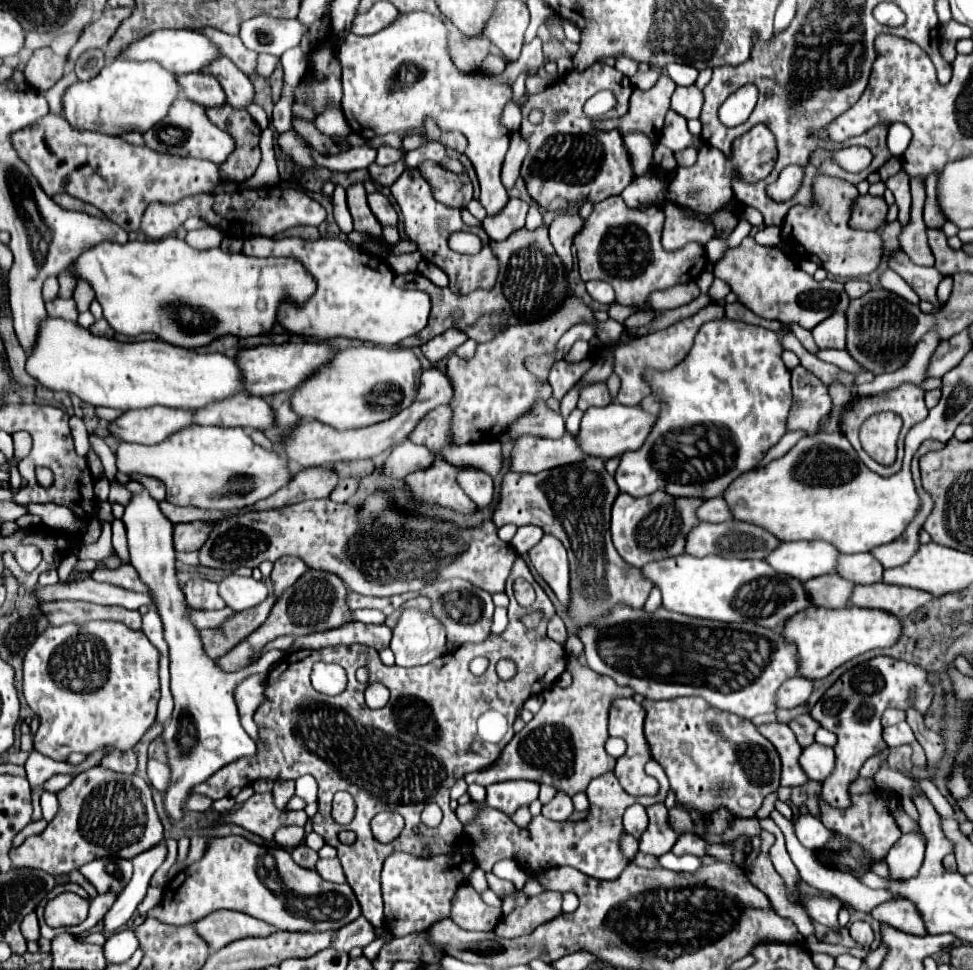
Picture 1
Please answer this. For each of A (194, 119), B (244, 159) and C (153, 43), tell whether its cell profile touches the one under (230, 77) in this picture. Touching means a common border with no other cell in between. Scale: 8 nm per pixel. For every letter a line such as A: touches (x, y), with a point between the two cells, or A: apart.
A: apart
B: touches (235, 108)
C: touches (209, 64)

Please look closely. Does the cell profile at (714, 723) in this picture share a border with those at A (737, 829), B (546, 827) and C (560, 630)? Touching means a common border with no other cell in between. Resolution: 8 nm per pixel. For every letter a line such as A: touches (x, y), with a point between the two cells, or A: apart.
A: touches (743, 817)
B: touches (663, 770)
C: apart

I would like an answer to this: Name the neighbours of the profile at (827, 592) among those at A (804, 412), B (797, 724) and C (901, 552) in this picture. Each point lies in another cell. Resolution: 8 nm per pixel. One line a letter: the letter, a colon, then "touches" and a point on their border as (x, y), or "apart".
A: apart
B: apart
C: apart

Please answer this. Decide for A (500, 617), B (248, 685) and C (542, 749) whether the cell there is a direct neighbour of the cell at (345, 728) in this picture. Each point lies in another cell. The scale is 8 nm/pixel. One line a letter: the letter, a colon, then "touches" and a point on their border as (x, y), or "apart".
A: touches (505, 627)
B: touches (257, 709)
C: touches (494, 760)

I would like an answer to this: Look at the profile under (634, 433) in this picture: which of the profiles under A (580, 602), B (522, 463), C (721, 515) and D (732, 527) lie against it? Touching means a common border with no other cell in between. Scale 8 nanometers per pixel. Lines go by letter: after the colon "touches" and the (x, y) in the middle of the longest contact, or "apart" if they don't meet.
A: touches (595, 456)
B: touches (579, 446)
C: apart
D: apart

